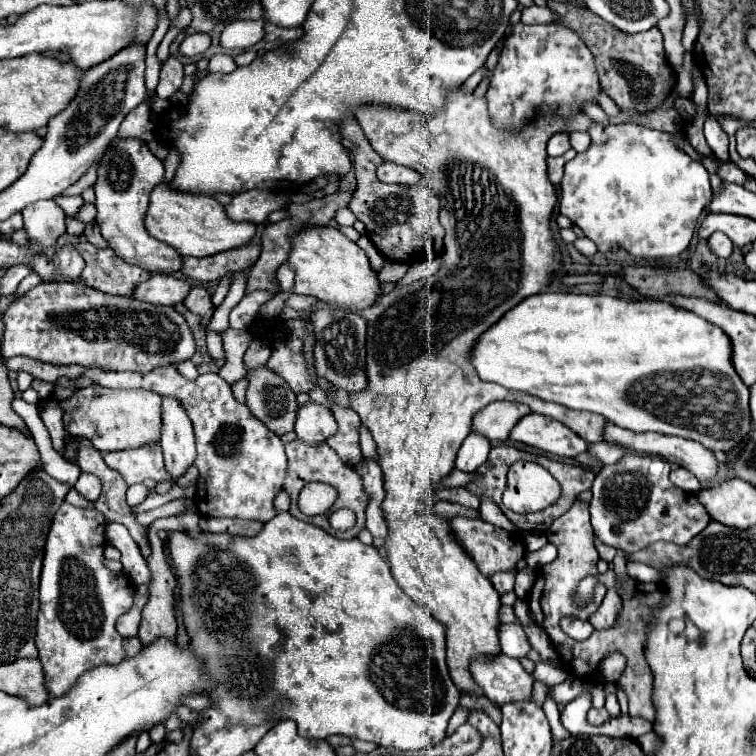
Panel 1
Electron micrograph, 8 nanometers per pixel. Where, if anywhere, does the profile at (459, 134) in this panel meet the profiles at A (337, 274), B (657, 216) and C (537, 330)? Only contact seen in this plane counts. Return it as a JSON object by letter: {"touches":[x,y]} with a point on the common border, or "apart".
{"A":{"touches":[369,304]},"B":{"touches":[558,195]},"C":{"touches":[519,390]}}

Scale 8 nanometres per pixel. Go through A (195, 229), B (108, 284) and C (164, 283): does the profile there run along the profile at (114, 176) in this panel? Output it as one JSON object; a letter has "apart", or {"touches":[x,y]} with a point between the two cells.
{"A":{"touches":[148,231]},"B":{"touches":[129,262]},"C":{"touches":[165,273]}}

